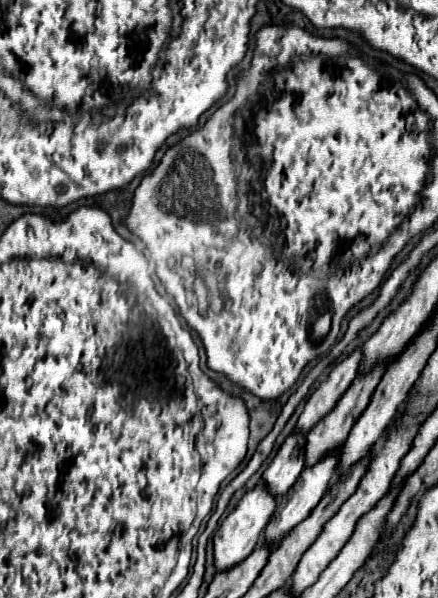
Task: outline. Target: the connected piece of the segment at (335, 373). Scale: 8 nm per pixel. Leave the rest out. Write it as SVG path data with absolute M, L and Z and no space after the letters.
M358 349L358 351L354 351L350 357L346 357L342 363L338 363L330 371L328 379L308 397L306 407L300 413L294 431L308 433L322 417L326 417L330 413L330 409L334 409L334 405L338 403L338 399L342 397L342 393L354 381L360 359L362 359L362 353Z

